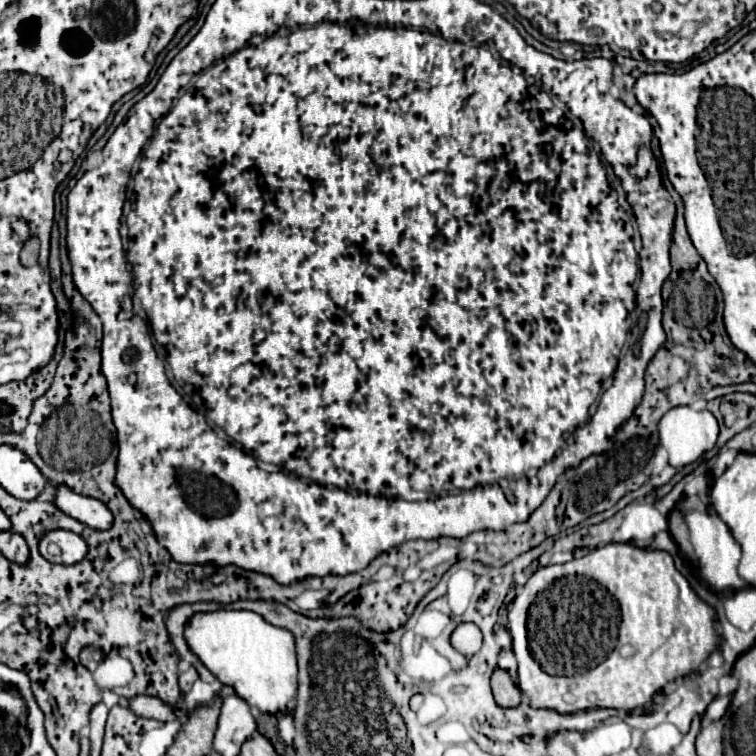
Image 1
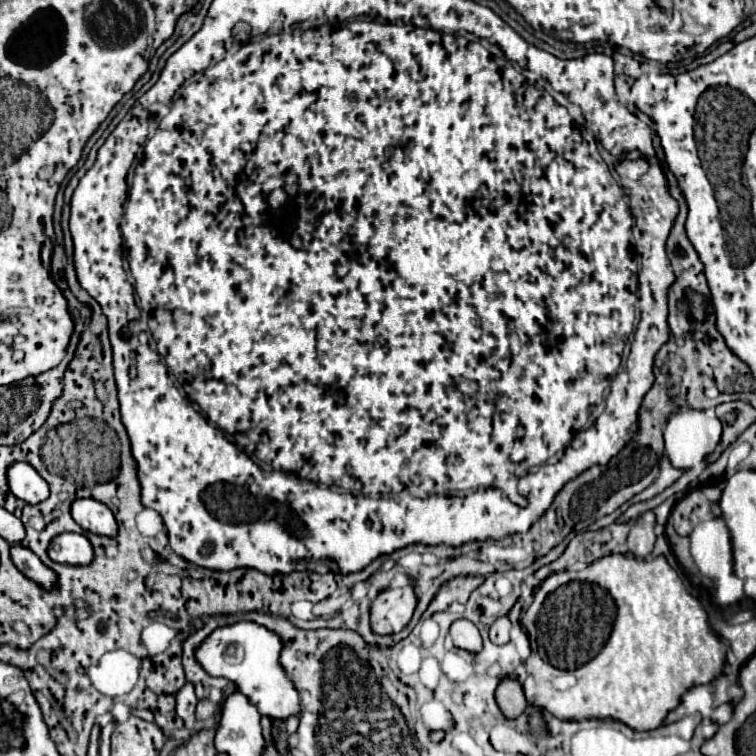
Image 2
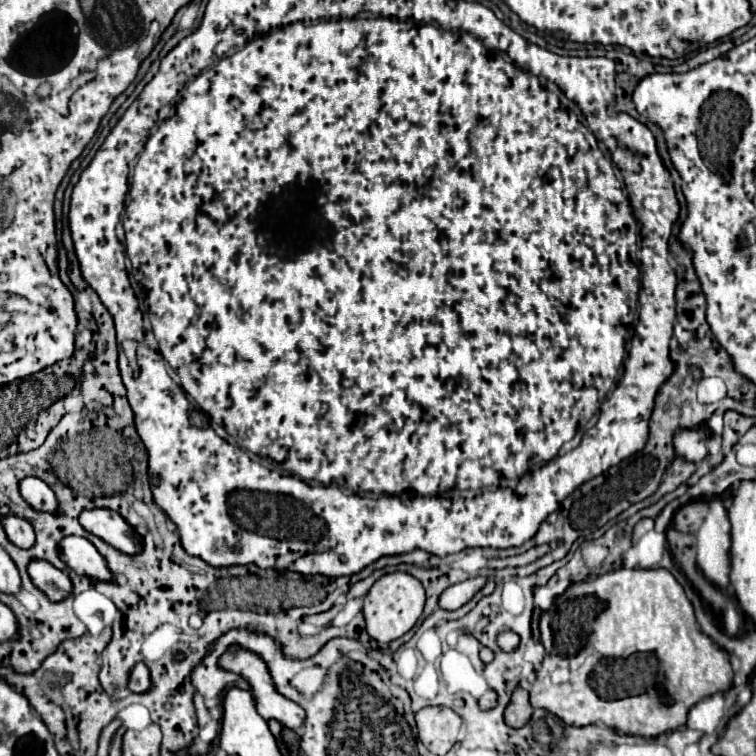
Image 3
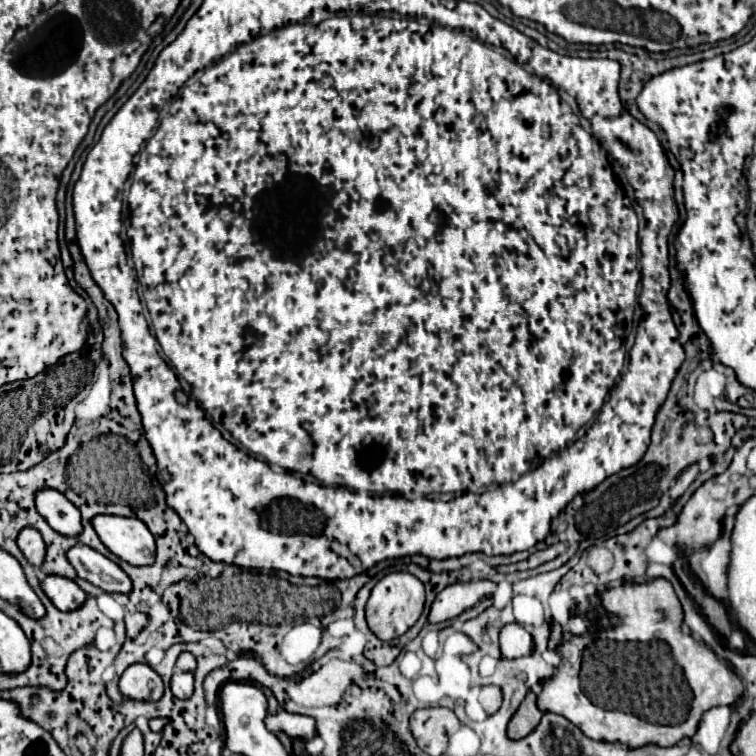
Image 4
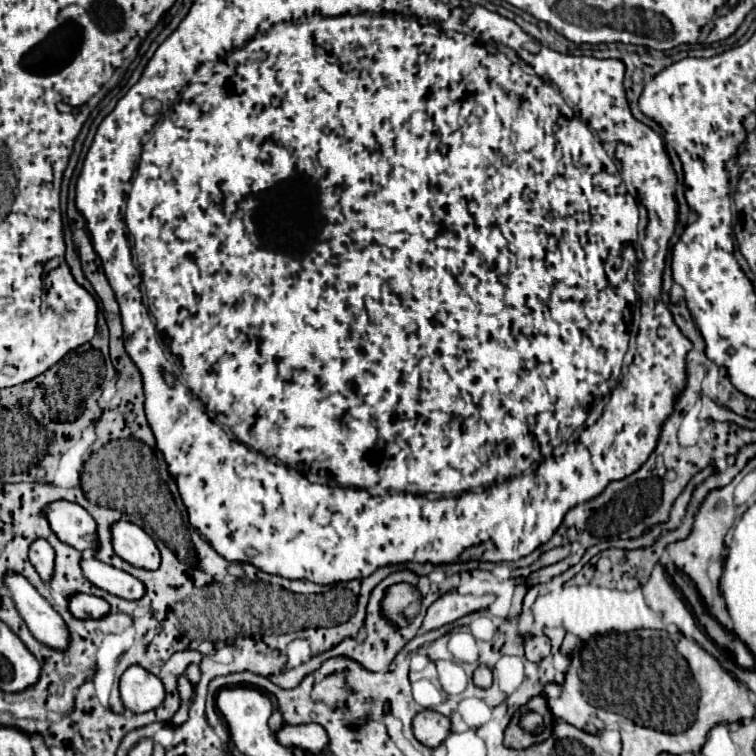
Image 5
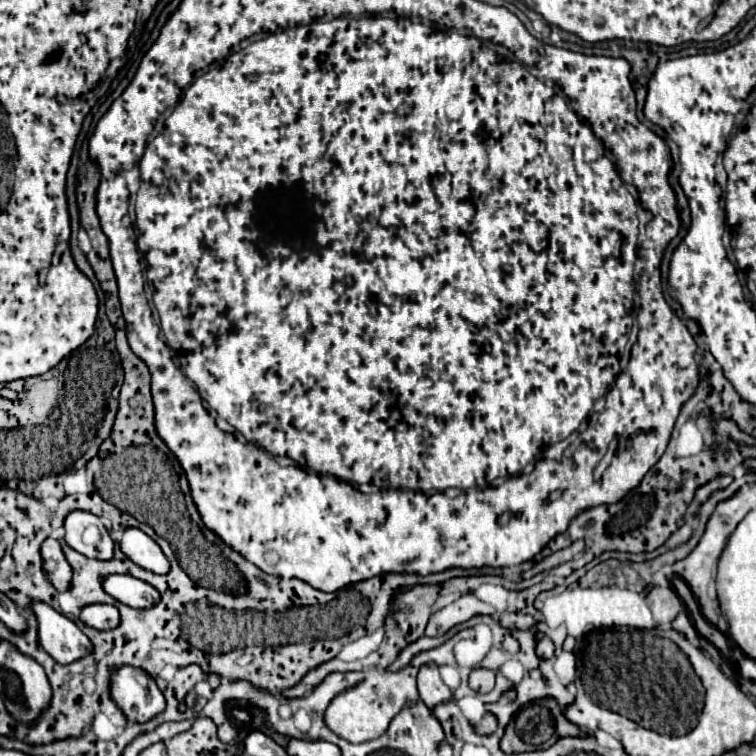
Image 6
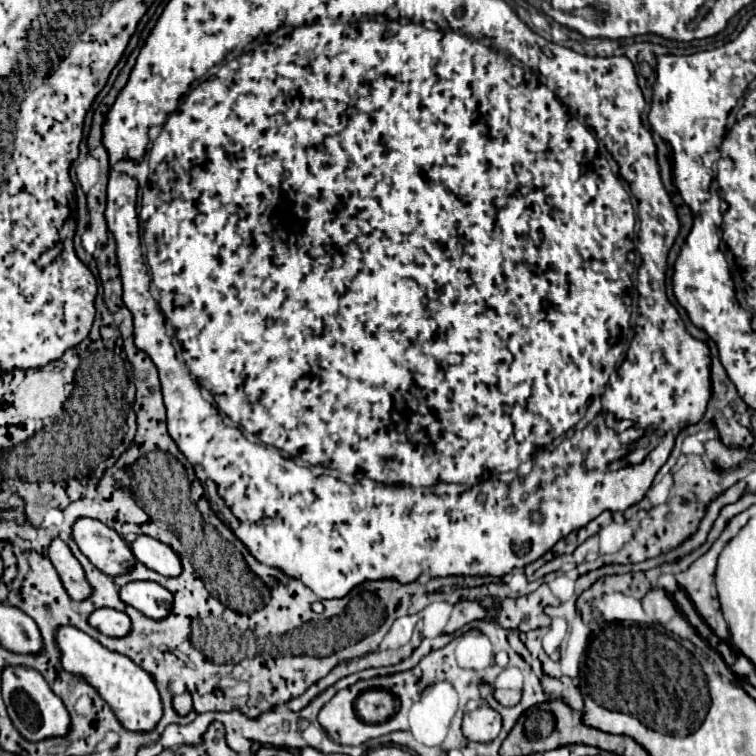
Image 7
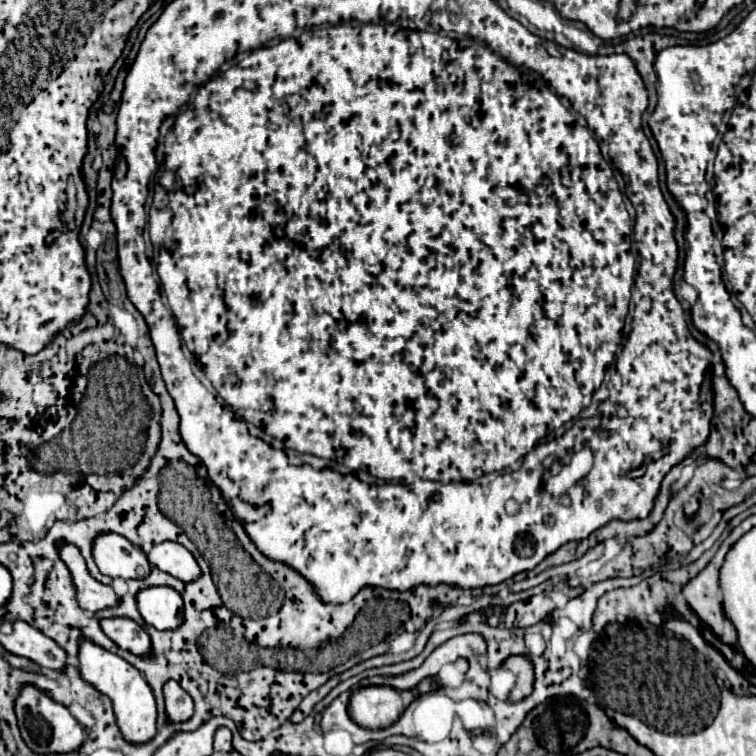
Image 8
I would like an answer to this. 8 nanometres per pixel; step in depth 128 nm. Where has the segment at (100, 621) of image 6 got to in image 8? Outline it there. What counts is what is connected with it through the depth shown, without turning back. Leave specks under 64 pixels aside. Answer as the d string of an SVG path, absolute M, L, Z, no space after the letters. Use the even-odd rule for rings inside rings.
M108 618L108 620L102 620L100 624L106 636L114 640L122 650L128 650L144 658L148 658L148 654L152 652L152 642L144 626L138 626L136 622L126 618Z

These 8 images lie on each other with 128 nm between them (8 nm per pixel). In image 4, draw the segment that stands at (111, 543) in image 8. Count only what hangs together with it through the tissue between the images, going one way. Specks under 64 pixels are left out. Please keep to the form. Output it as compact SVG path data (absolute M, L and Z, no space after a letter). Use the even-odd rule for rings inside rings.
M40 490L36 494L36 508L40 516L56 530L58 534L64 536L76 536L82 530L82 518L80 510L60 492L56 490Z

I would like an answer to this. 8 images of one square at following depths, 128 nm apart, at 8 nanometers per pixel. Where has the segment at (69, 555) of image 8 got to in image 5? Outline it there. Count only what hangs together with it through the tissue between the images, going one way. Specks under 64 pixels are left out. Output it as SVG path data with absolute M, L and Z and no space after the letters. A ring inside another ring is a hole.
M38 538L32 546L30 546L30 562L36 568L36 572L40 574L40 578L44 582L48 582L48 578L52 578L52 570L54 570L54 550L52 546Z

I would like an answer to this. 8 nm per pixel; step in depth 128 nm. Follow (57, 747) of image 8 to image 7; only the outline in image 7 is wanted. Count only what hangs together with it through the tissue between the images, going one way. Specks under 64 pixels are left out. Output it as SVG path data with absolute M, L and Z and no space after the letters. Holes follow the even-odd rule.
M8 666L2 674L2 696L10 720L28 742L40 742L44 738L60 738L68 734L70 714L62 700L50 690L40 672L22 666Z

